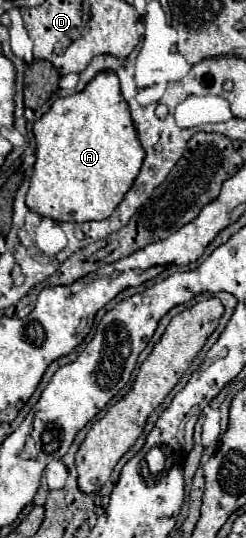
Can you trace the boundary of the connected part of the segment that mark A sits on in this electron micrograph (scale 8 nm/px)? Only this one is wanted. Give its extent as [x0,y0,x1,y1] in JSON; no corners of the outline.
[25,71,145,223]

